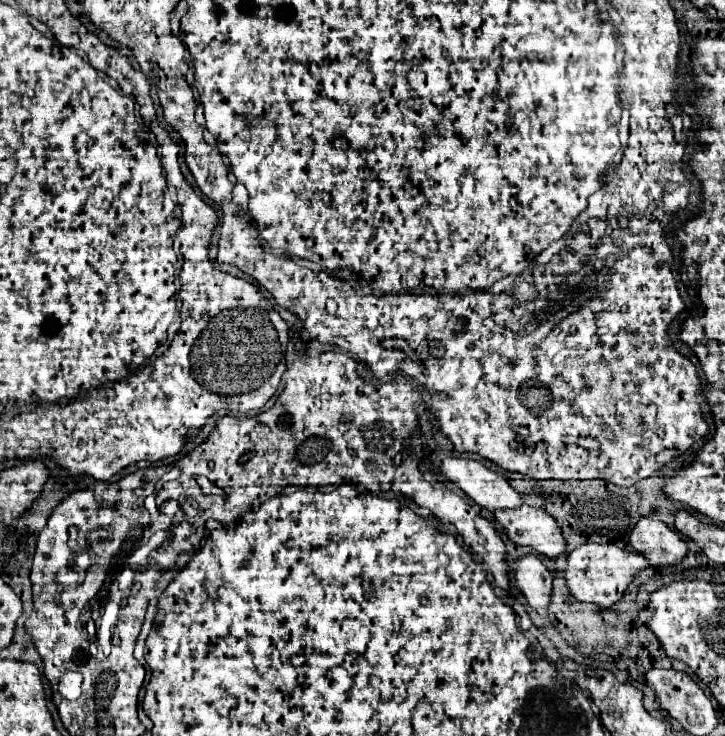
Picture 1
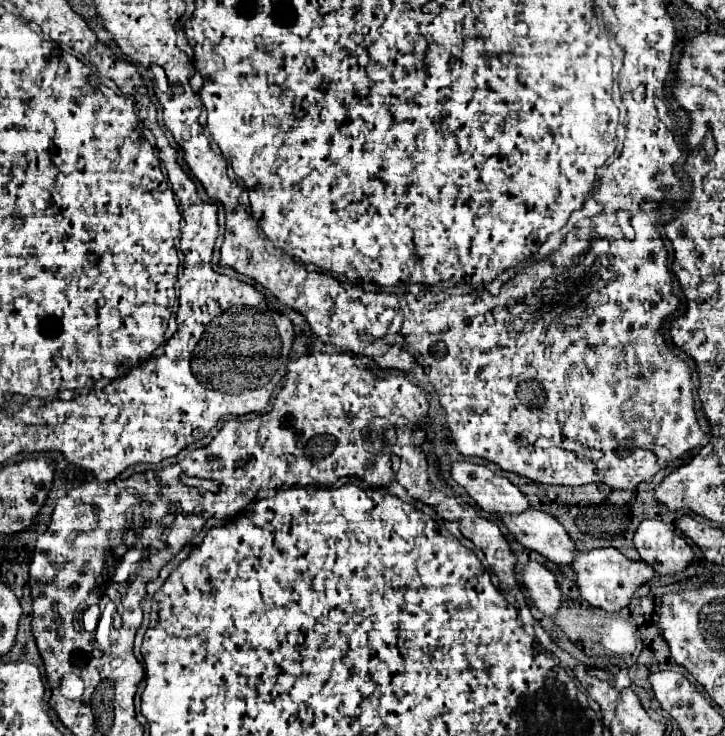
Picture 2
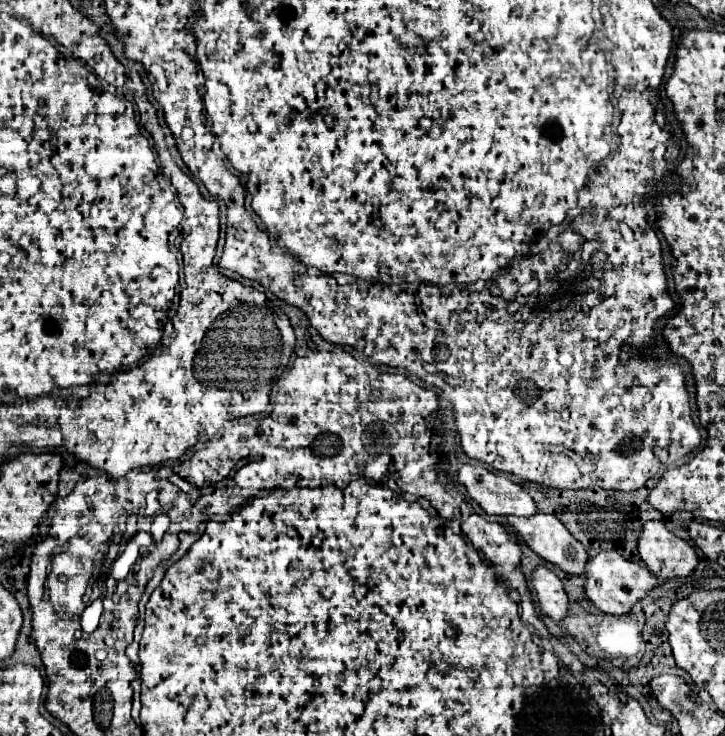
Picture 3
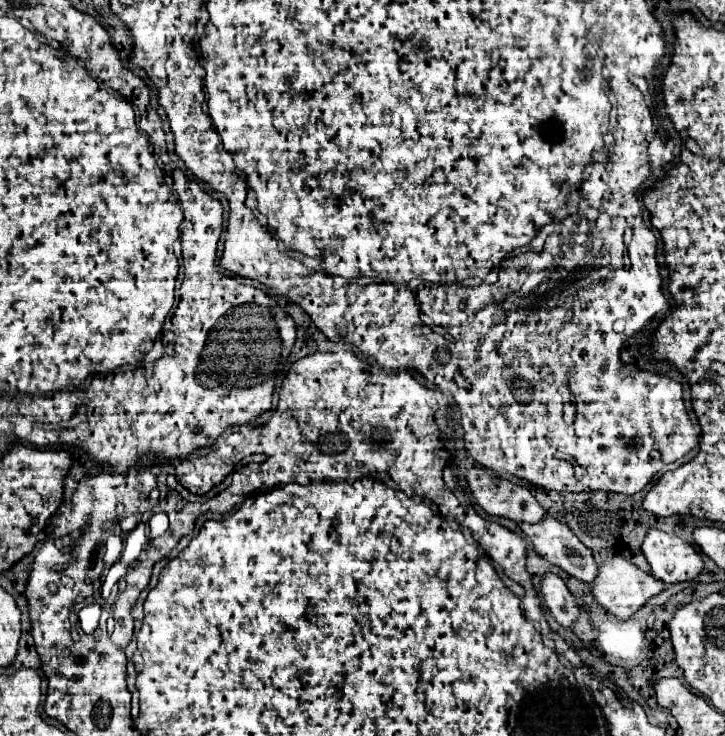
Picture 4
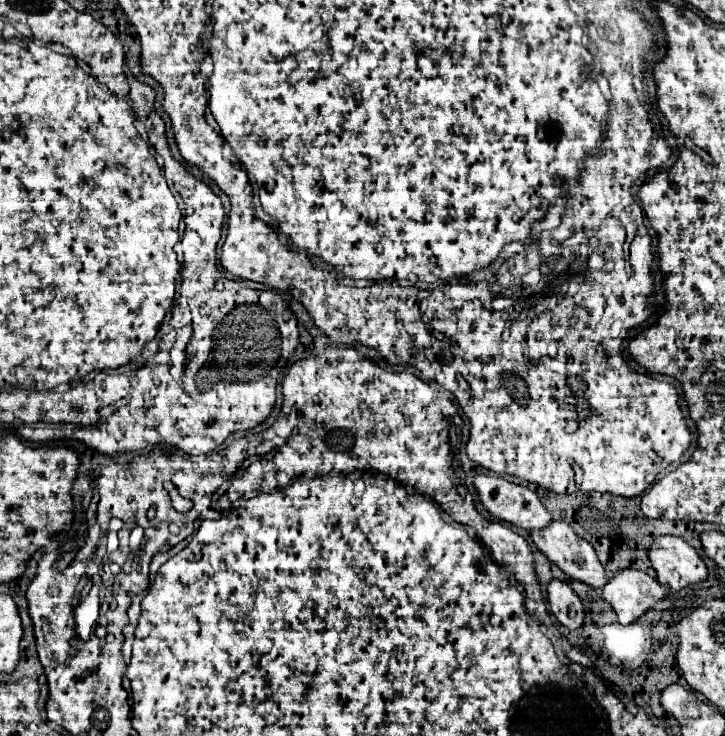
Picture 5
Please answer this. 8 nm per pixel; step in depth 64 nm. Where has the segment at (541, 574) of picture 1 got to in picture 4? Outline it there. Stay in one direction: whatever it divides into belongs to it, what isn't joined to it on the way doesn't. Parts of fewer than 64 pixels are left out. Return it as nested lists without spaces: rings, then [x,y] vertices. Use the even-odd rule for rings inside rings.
[[[546,572],[540,582],[540,594],[542,594],[542,600],[548,608],[548,612],[554,616],[554,620],[558,624],[568,628],[576,620],[578,604],[560,576]]]

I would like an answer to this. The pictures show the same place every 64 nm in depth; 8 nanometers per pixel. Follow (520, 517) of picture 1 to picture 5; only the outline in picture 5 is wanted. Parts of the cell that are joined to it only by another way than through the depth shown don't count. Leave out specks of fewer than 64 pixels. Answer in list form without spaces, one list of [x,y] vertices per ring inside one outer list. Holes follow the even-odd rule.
[[[552,522],[548,524],[548,528],[542,528],[542,530],[536,530],[536,532],[530,532],[532,536],[532,542],[536,544],[536,548],[550,560],[554,562],[562,572],[566,572],[570,578],[574,580],[580,580],[592,588],[600,588],[606,584],[608,580],[608,574],[604,572],[594,548],[580,536],[574,534],[574,530],[566,524],[566,522]]]

